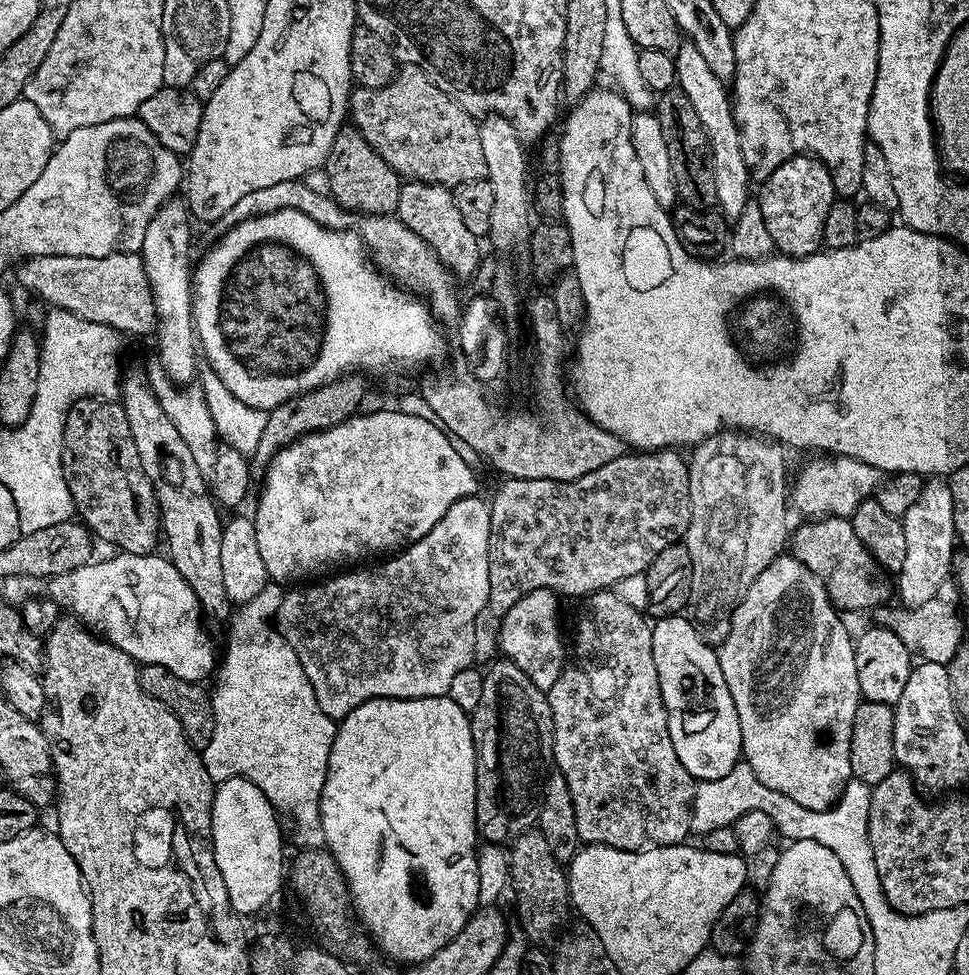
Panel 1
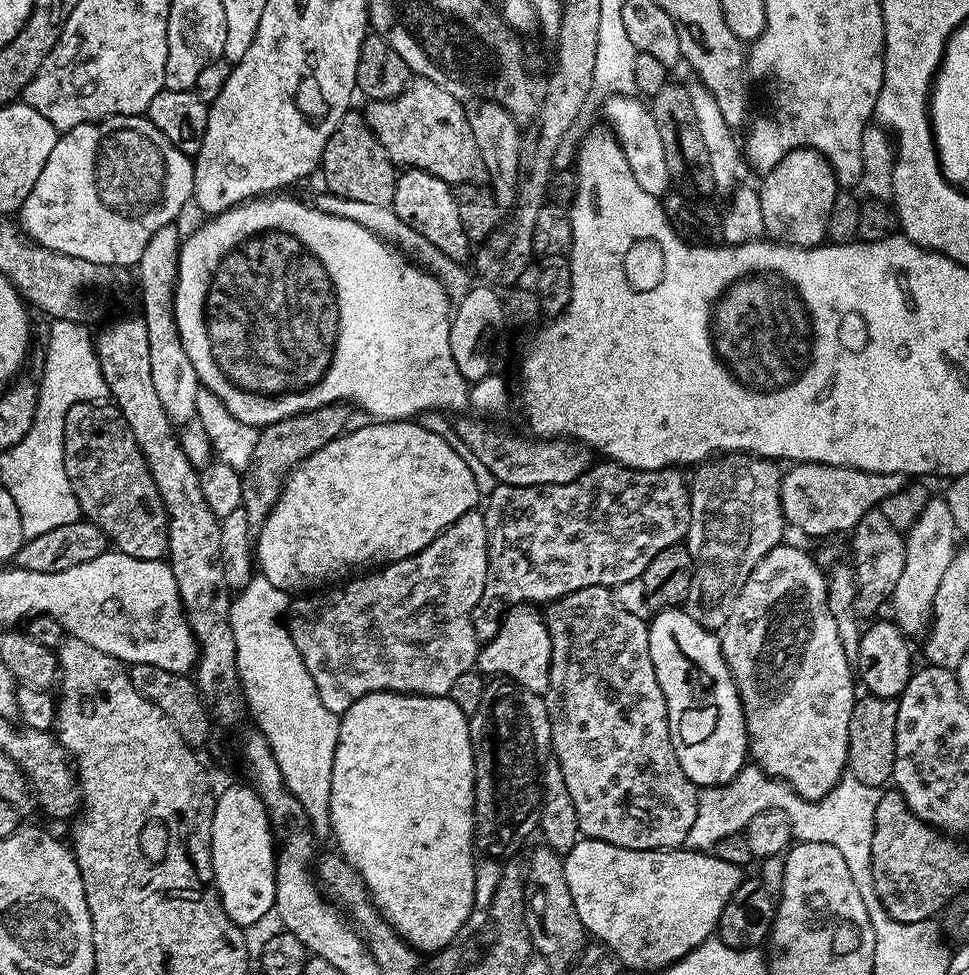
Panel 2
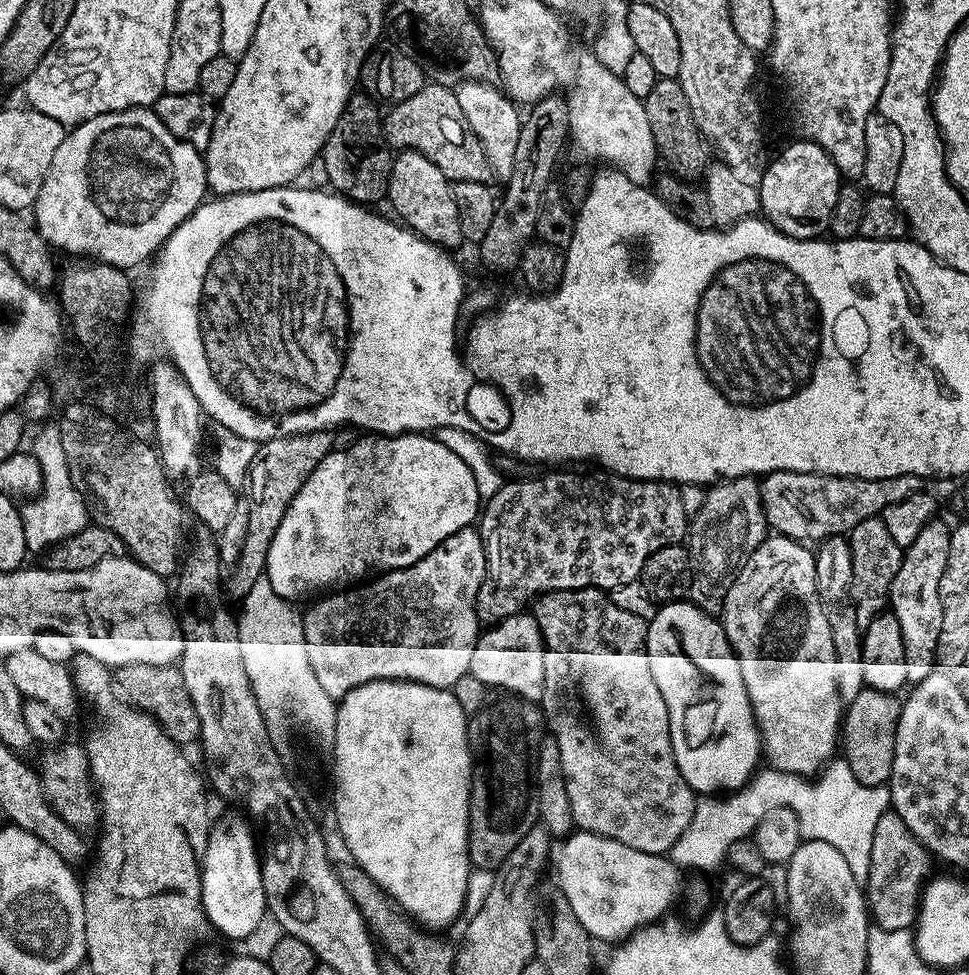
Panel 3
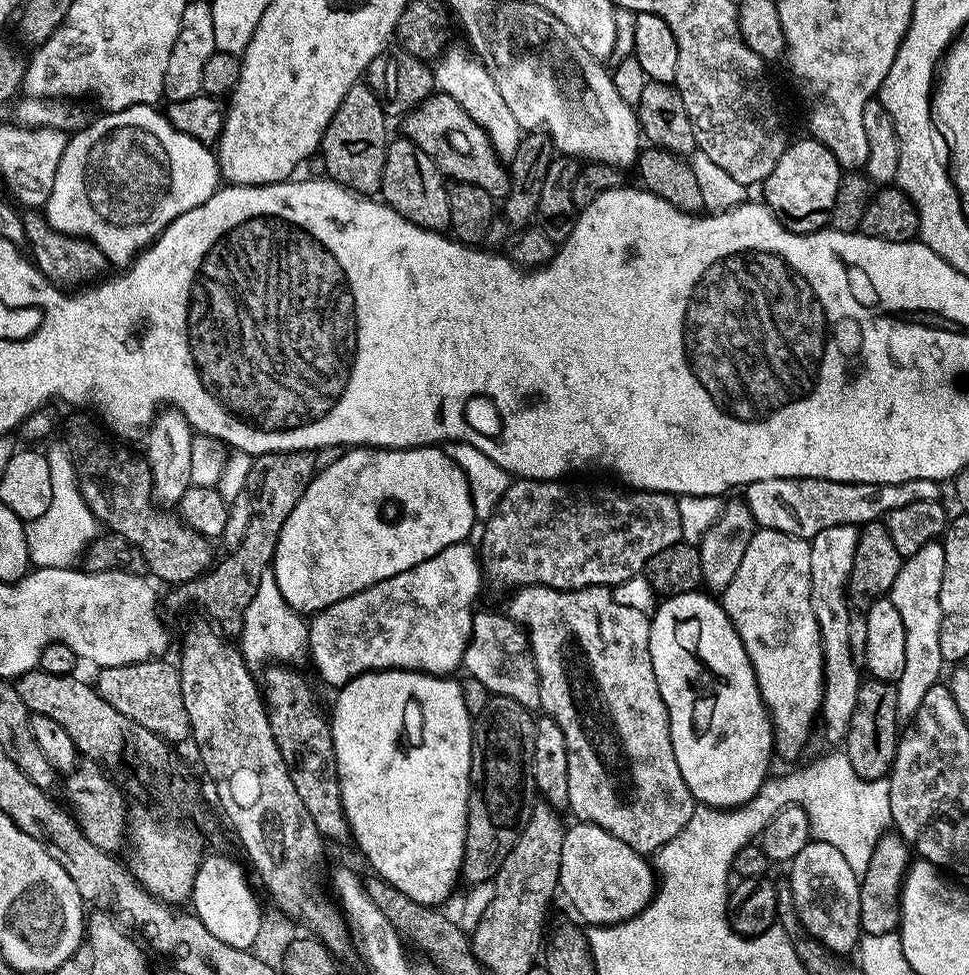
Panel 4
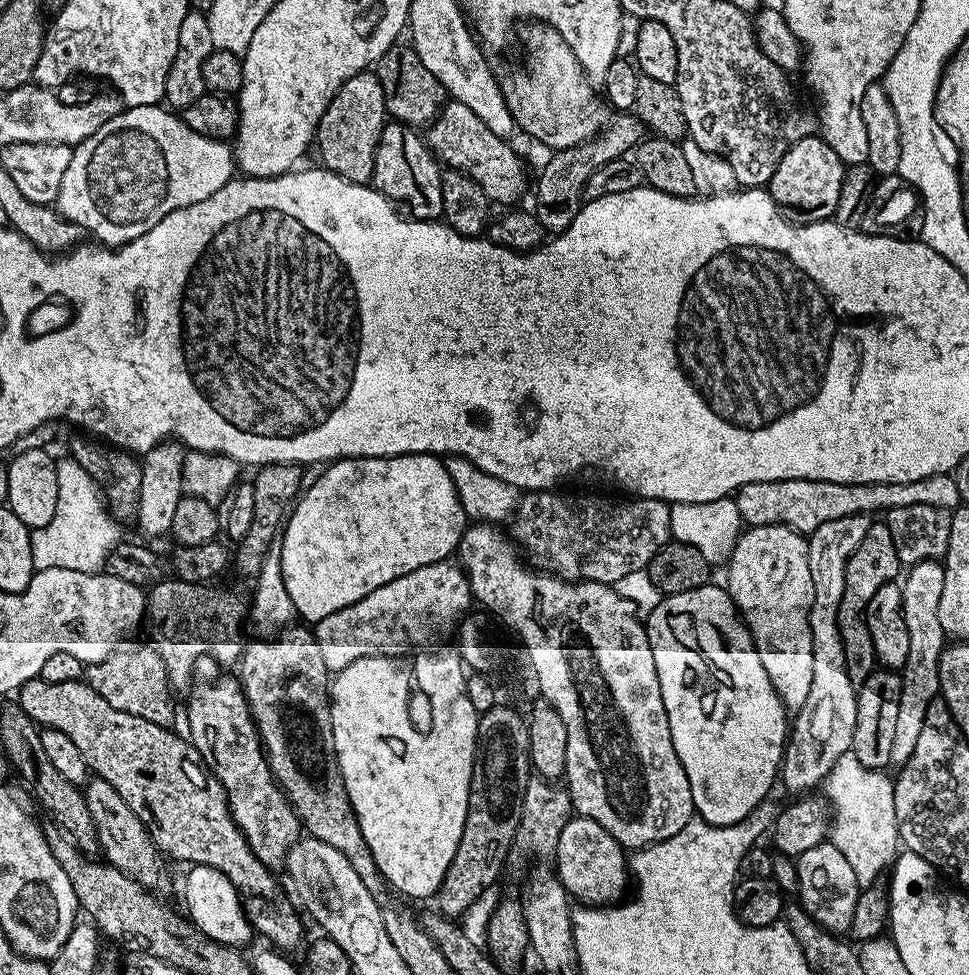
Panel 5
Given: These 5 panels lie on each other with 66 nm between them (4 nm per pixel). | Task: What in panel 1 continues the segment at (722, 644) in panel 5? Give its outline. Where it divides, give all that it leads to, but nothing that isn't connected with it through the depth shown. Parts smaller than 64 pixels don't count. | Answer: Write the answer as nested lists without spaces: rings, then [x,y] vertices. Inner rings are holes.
[[[677,614],[657,619],[652,624],[652,653],[654,666],[658,670],[662,702],[668,715],[670,742],[674,742],[678,762],[686,766],[693,781],[726,778],[726,774],[730,774],[730,770],[741,763],[742,730],[738,726],[738,710],[734,710],[734,698],[730,694],[730,686],[726,686],[717,649],[702,639],[687,615]]]

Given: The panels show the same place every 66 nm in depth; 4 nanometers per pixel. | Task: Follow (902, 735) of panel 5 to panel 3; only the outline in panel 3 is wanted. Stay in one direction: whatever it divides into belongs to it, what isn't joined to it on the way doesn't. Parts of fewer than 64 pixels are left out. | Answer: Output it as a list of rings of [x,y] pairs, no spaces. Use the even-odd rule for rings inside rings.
[[[937,518],[929,522],[922,534],[910,542],[910,546],[904,549],[904,561],[898,566],[898,574],[894,574],[892,589],[888,591],[891,615],[898,618],[898,626],[902,626],[902,646],[906,650],[906,678],[909,685],[922,682],[926,674],[930,674],[936,667],[936,647],[938,646],[938,634],[942,631],[942,602],[940,601],[940,583],[942,574],[948,565],[950,558],[950,538],[952,537],[949,525],[944,525],[943,519]]]

